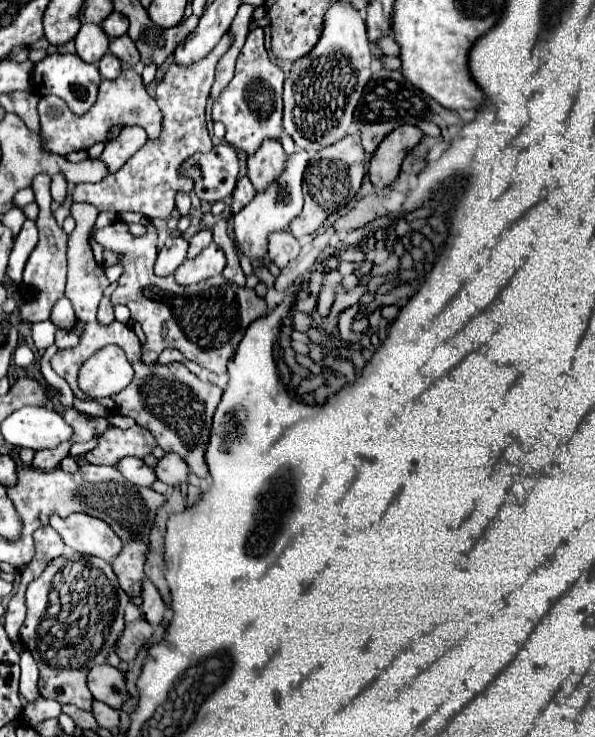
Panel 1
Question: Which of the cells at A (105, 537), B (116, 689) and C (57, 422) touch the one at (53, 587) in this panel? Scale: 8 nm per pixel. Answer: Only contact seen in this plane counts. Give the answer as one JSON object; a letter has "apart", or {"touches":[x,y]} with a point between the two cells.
{"A":{"touches":[93,555]},"B":{"touches":[87,677]},"C":"apart"}

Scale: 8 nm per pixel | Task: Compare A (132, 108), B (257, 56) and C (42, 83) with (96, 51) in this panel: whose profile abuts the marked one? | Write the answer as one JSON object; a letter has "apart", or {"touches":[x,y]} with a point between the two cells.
{"A":"apart","B":"apart","C":{"touches":[84,60]}}

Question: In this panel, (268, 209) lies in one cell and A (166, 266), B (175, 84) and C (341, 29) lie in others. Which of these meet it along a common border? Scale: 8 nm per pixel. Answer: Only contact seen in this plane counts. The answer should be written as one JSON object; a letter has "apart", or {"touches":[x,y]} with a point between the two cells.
{"A":"apart","B":"apart","C":{"touches":[304,150]}}

